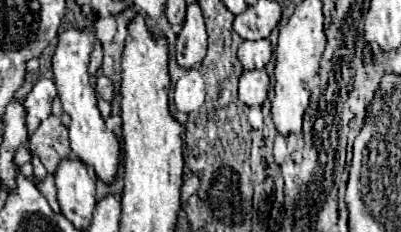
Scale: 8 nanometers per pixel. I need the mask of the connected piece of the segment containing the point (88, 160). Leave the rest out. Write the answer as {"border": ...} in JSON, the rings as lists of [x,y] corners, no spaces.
{"border":[[[68,29],[58,37],[58,49],[54,53],[52,65],[54,65],[54,83],[58,89],[60,101],[62,101],[62,109],[70,115],[72,123],[70,123],[70,147],[72,147],[72,155],[80,161],[84,161],[84,165],[90,169],[90,173],[94,173],[94,177],[98,181],[102,181],[104,185],[112,185],[118,173],[118,165],[120,165],[120,141],[118,137],[106,129],[104,119],[98,111],[98,103],[96,103],[96,91],[90,83],[88,77],[88,59],[90,59],[90,51],[94,47],[94,37],[92,33],[86,31],[78,31],[78,29]]]}

